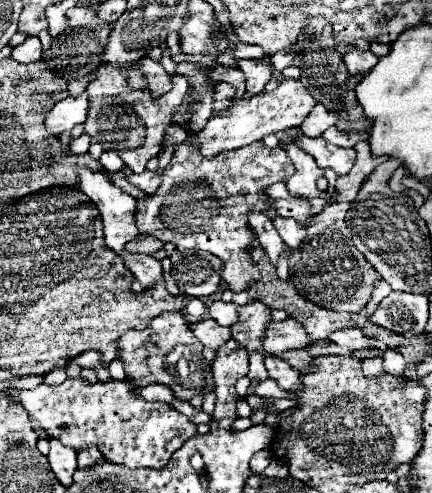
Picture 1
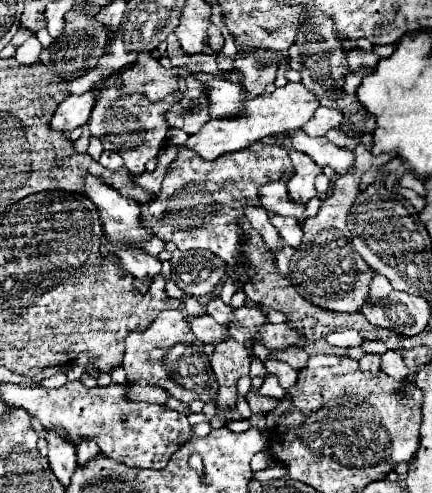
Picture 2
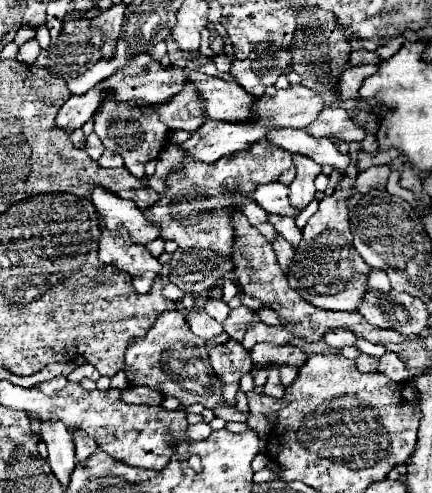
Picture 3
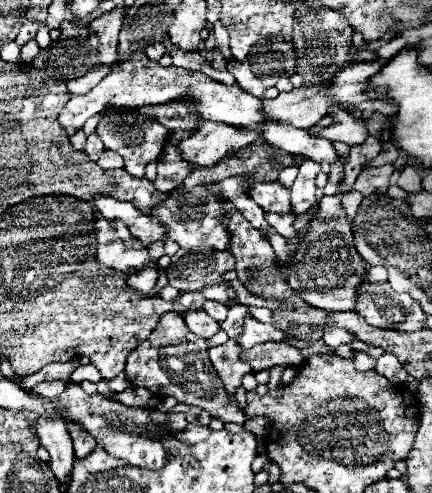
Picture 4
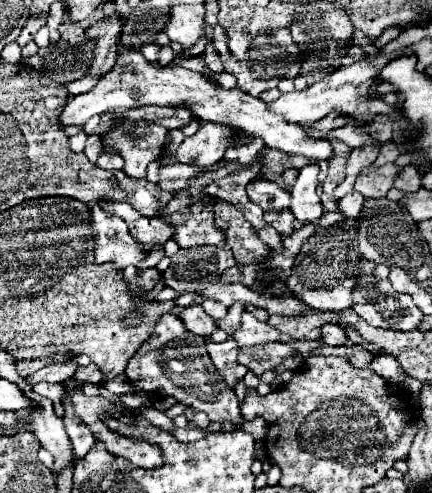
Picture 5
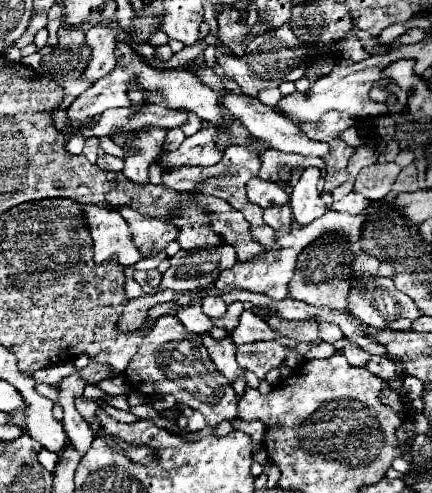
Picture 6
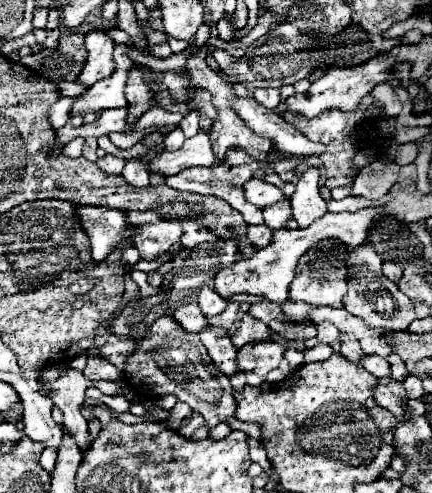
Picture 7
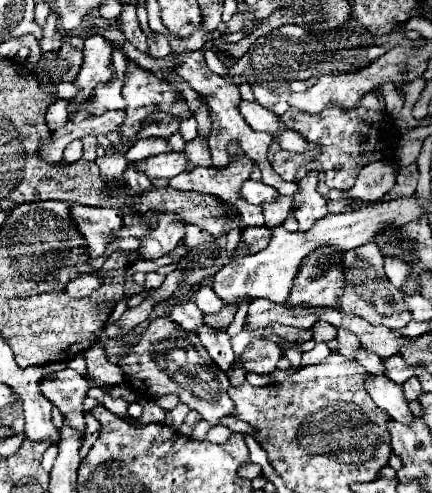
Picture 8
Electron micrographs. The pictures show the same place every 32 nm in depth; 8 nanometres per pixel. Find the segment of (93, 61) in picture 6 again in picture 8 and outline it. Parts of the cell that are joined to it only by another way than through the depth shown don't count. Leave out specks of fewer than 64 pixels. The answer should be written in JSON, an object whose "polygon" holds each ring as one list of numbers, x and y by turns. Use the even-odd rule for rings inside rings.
{"polygon":[[92,34,86,38,84,64,80,68,78,78,74,80,80,92,70,100,70,116,74,114,76,104,80,100,86,100,98,82,112,78,112,50,114,50,112,42,102,34]]}

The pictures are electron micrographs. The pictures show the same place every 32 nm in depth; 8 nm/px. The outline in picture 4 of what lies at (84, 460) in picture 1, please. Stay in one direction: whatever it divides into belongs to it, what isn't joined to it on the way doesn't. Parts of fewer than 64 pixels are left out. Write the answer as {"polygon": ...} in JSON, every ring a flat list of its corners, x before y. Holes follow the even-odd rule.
{"polygon":[[70,424,68,432,70,432,72,440,74,440,74,452,76,452,78,460,88,456,96,448,96,440,92,440,92,436,88,436,88,432,84,432,82,428,76,428,74,424]]}

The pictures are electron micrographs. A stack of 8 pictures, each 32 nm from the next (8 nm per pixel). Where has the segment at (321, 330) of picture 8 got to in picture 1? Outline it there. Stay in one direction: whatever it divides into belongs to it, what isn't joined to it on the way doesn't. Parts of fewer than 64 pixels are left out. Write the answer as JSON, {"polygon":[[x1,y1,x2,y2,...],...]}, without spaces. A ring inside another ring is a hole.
{"polygon":[[342,328,334,334,330,334,328,338,330,342,346,348,346,350,360,350,360,348,368,348,370,344,376,342,376,338,366,336,360,328]]}

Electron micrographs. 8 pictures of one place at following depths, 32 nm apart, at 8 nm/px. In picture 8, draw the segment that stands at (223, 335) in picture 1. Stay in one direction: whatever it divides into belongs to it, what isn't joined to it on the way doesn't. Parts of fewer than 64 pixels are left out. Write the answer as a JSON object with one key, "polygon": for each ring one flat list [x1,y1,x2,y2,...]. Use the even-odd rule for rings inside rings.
{"polygon":[[184,302,174,306,174,310,170,312,170,318,176,320,176,324,180,324,186,332,196,332,204,324,202,312,194,302]]}

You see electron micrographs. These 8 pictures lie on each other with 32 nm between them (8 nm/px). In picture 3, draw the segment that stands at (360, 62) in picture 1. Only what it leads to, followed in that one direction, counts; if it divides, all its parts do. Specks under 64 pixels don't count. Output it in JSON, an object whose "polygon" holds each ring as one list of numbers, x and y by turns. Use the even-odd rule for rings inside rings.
{"polygon":[[354,50,354,52,350,52,350,66,352,68,356,68,356,66,364,66,364,64,378,64,380,62,380,58,378,58,378,54,374,54,374,52,368,52,368,50]]}

